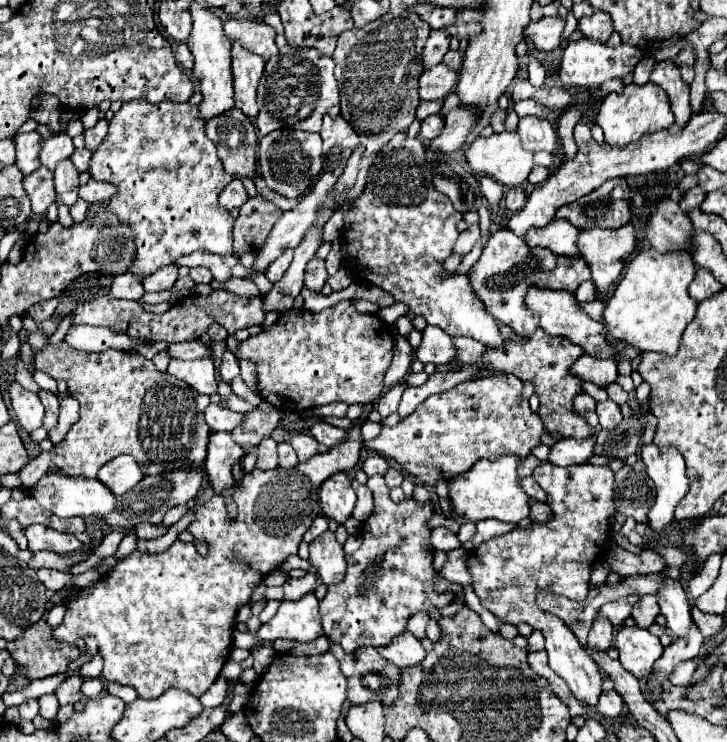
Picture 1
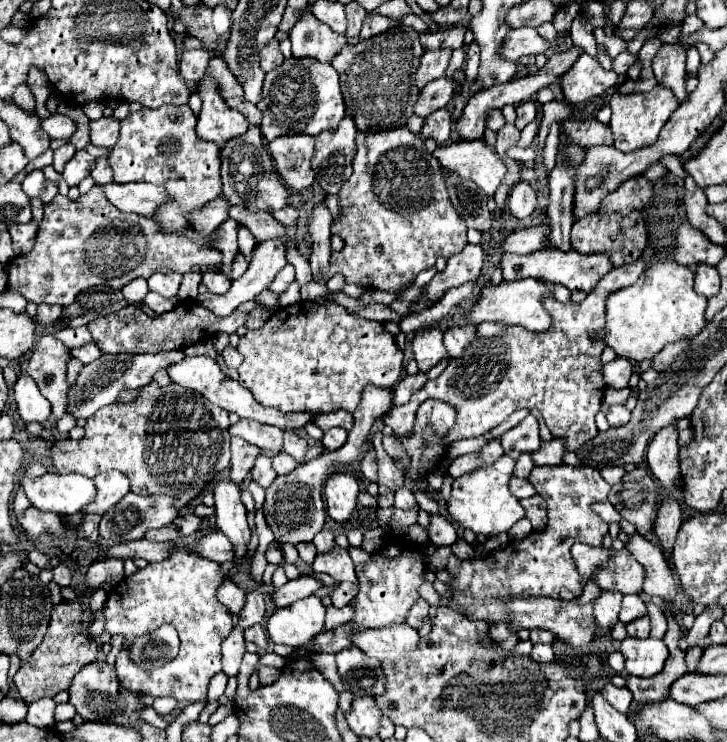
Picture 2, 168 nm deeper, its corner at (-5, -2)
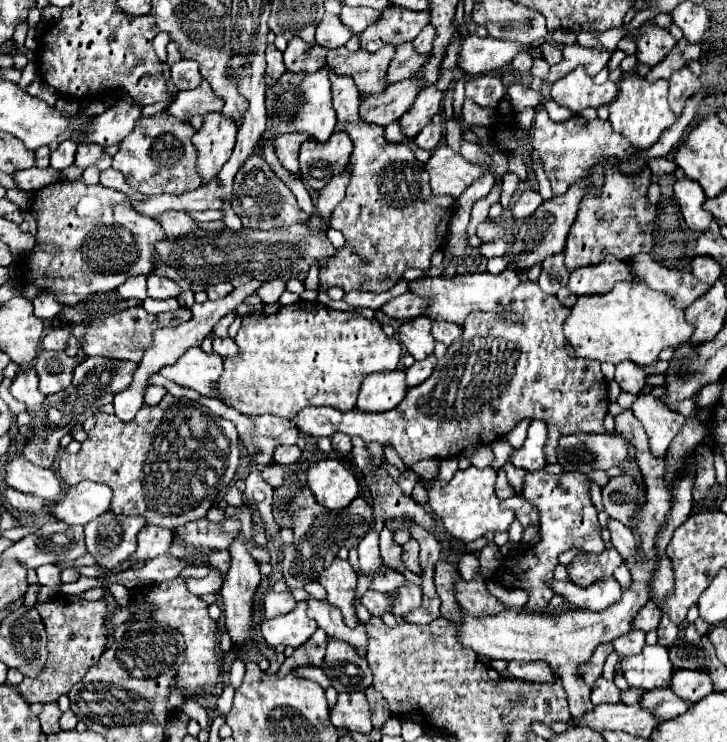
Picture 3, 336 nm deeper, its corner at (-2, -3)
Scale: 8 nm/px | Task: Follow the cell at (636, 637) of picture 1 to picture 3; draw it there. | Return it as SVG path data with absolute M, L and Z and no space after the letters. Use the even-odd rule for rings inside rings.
M645 645L639 655L629 655L621 659L621 671L631 687L641 687L645 691L667 687L671 683L671 661L667 649L661 645Z

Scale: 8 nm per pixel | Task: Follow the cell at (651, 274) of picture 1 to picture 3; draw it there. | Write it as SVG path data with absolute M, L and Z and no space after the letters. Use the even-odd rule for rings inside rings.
M623 281L605 295L579 297L563 323L563 333L577 357L613 365L629 359L645 367L657 361L665 347L687 343L693 335L693 325L685 321L685 309L677 309L667 293L653 291L641 283Z

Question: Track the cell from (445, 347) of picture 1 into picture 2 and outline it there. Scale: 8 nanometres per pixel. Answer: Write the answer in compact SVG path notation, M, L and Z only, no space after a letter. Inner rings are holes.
M436 326L418 330L412 340L412 352L414 352L414 360L418 362L418 368L422 372L428 372L444 356L448 356L448 352L442 344L442 330Z

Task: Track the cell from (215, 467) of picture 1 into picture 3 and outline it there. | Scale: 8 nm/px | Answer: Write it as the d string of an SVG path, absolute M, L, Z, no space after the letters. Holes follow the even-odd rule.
M241 537L233 539L233 543L229 545L229 553L231 553L231 567L225 575L221 595L223 595L223 611L225 611L225 623L227 623L229 635L233 639L233 645L237 645L241 649L243 645L251 645L251 643L247 643L249 629L251 629L251 611L253 611L251 605L253 605L255 589L261 581L261 573L259 573L259 563L251 557L251 553L247 551L247 545Z

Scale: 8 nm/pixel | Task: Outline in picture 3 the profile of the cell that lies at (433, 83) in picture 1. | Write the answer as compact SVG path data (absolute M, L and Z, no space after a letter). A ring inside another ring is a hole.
M435 85L421 89L421 93L415 99L415 103L411 105L411 109L405 111L403 117L399 119L403 133L407 137L415 137L431 121L431 117L435 113L439 113L441 99L443 99L443 93Z

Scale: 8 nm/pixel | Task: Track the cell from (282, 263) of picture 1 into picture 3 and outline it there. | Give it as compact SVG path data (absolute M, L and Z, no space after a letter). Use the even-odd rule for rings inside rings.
M271 279L265 285L261 285L257 295L263 299L263 303L277 303L283 291L285 291L285 281L283 279Z

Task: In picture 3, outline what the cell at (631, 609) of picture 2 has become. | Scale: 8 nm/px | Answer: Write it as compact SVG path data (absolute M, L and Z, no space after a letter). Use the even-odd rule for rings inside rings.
M647 601L637 611L637 617L633 619L633 627L643 629L643 631L651 631L651 629L657 629L659 621L661 621L661 611L657 609L657 605L653 605L653 601Z

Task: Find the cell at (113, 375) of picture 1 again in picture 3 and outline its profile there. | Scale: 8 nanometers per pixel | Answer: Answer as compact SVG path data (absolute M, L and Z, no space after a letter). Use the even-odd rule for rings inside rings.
M167 393L167 395L161 399L161 403L157 403L157 405L143 405L143 407L139 409L137 417L135 417L133 421L129 421L129 423L117 419L117 415L107 415L107 413L103 413L103 411L95 413L95 419L97 419L97 423L95 423L95 427L89 431L87 439L83 441L81 451L75 453L75 455L69 455L69 453L63 453L63 455L61 455L61 459L59 459L59 475L61 475L61 479L63 479L67 485L77 485L79 481L85 481L85 479L107 483L107 485L113 489L113 501L111 501L111 511L113 511L113 513L145 515L149 525L159 525L159 527L181 527L181 525L185 525L185 523L189 523L189 521L197 521L197 519L205 517L207 509L209 509L209 507L215 503L215 499L217 499L219 495L223 495L223 491L227 489L227 483L233 481L235 469L237 469L237 465L239 465L237 429L235 429L235 425L233 425L229 419L213 417L211 411L209 411L205 405L197 403L197 401L191 401L191 399L187 399L187 397L177 399L177 397L173 397L171 393ZM197 483L201 483L201 497L191 497L191 489L197 487Z

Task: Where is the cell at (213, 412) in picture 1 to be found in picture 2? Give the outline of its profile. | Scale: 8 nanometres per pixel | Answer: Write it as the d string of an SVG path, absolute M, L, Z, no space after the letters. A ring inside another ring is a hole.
M238 420L238 424L230 426L232 436L240 436L246 442L258 446L260 450L282 452L282 430L274 426L266 426L254 420Z

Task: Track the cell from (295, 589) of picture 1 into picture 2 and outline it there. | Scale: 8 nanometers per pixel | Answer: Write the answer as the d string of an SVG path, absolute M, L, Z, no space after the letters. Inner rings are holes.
M300 576L296 580L290 580L286 582L282 588L278 588L272 596L270 596L270 602L274 608L286 608L290 604L294 604L296 600L302 600L302 598L308 598L312 596L322 584L312 578L312 576Z

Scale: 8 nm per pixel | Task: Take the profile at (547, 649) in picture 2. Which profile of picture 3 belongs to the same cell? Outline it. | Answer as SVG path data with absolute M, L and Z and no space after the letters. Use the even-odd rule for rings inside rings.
M509 661L507 671L511 677L517 677L517 679L543 681L543 683L553 681L553 671L549 669L549 665L545 665L545 661L529 661L529 663Z

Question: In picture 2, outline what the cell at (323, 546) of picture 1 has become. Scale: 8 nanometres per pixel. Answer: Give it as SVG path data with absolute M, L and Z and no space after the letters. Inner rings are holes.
M334 546L332 552L318 554L312 568L314 568L314 572L326 572L334 578L336 588L332 592L332 604L336 608L344 608L352 602L352 598L356 598L358 578L356 578L354 564L350 560L348 550Z

